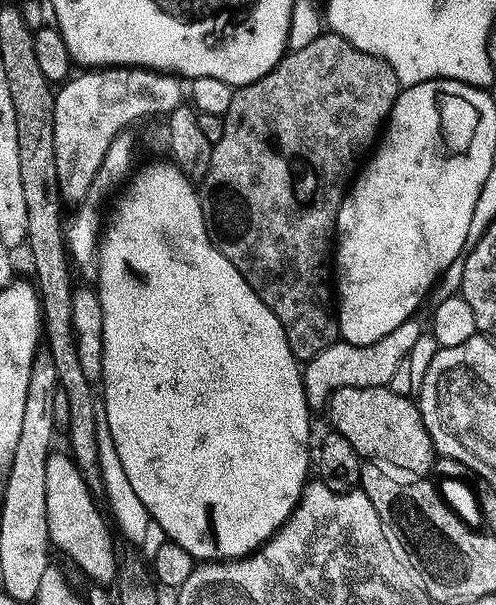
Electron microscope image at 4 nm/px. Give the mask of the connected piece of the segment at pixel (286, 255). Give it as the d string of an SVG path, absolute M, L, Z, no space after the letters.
M324 34L304 49L297 49L284 56L283 61L265 78L234 93L232 105L224 119L224 137L221 138L221 142L214 145L209 174L201 181L201 187L198 189L199 201L203 207L211 240L215 244L215 249L225 258L229 258L229 262L233 262L233 266L242 274L245 282L249 282L257 298L261 298L261 302L265 302L265 306L269 306L269 310L277 314L285 330L289 350L293 350L296 360L300 362L309 362L317 358L317 354L329 350L329 346L333 346L340 339L339 321L336 309L333 307L333 249L337 244L339 211L343 208L343 201L347 199L347 193L360 171L359 156L366 157L376 147L385 125L390 121L391 111L399 100L400 91L401 85L397 74L386 62L357 50L345 38Z

